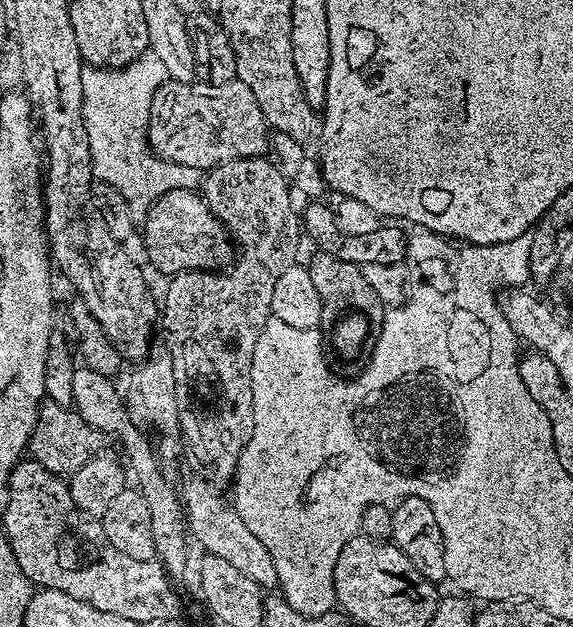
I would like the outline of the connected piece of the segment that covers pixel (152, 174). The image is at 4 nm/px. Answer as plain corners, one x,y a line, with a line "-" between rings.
145,53
136,62
119,70
106,70
100,66
84,65
81,72
83,93
83,119
85,132
89,132
91,167
98,181
112,185
116,195
127,201
127,206
138,216
147,210
167,190
198,187
200,171
185,164
166,162
156,158
147,143
147,124
151,120
151,105
157,88
168,81
167,69
153,53

